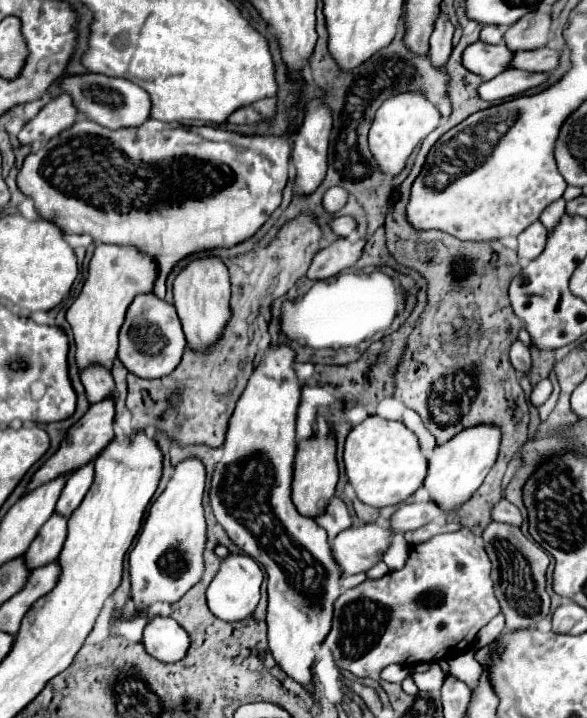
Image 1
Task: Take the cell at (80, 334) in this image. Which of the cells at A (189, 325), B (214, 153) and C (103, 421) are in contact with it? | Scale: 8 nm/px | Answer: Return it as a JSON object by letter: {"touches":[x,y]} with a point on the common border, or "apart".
{"A":"apart","B":{"touches":[142,253]},"C":"apart"}

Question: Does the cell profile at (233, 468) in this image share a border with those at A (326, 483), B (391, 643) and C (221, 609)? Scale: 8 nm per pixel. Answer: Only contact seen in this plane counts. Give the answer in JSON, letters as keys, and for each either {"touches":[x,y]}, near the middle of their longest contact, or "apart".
{"A":{"touches":[291,489]},"B":{"touches":[332,616]},"C":{"touches":[255,560]}}

